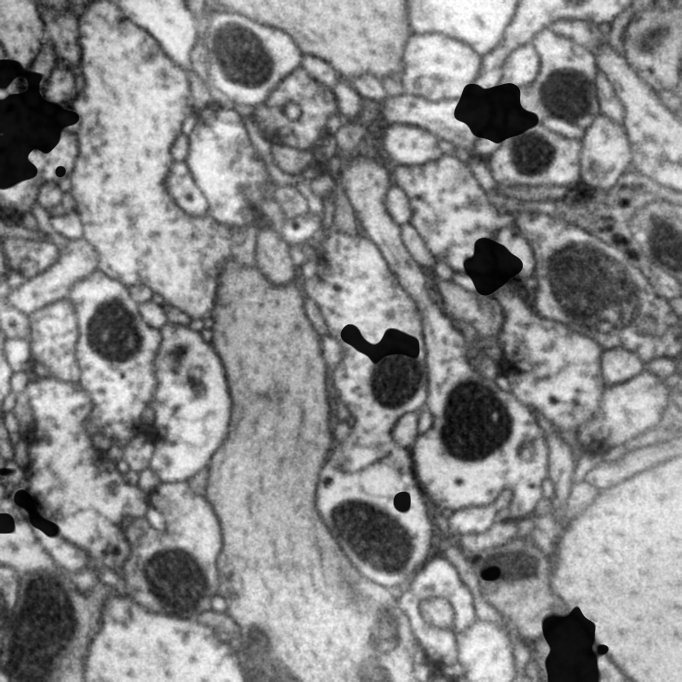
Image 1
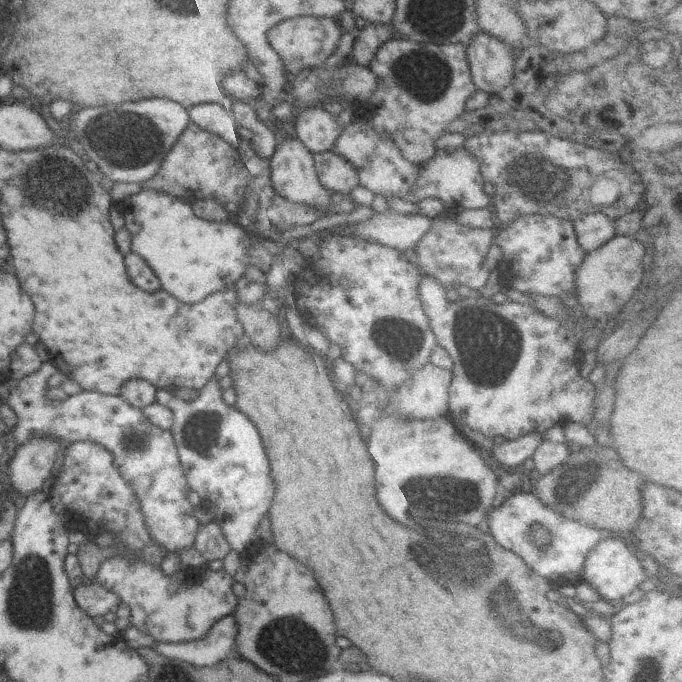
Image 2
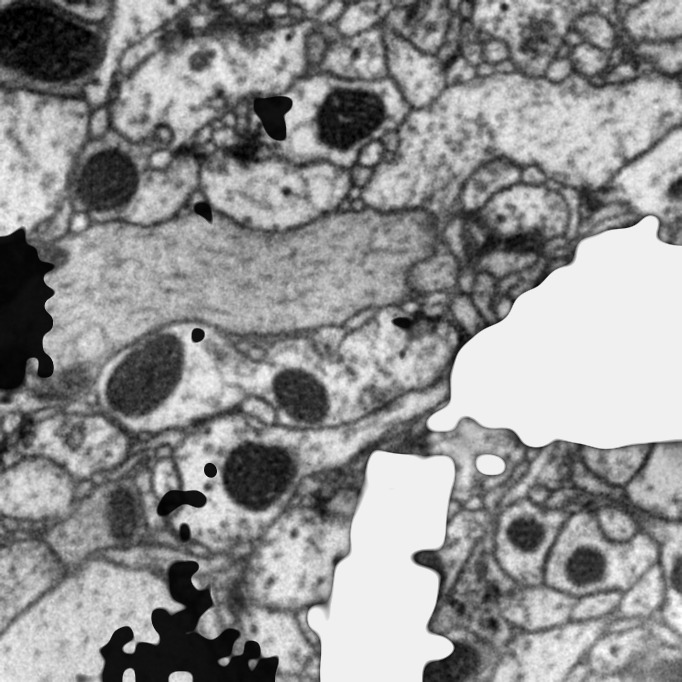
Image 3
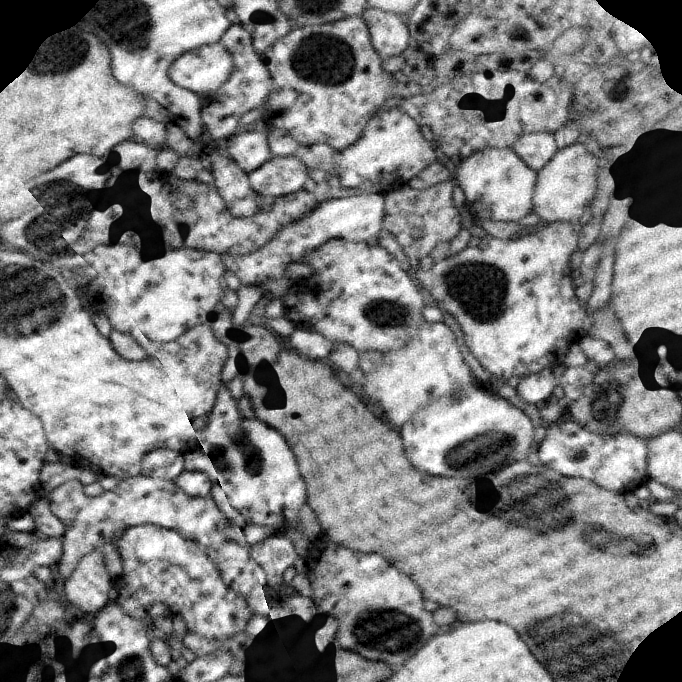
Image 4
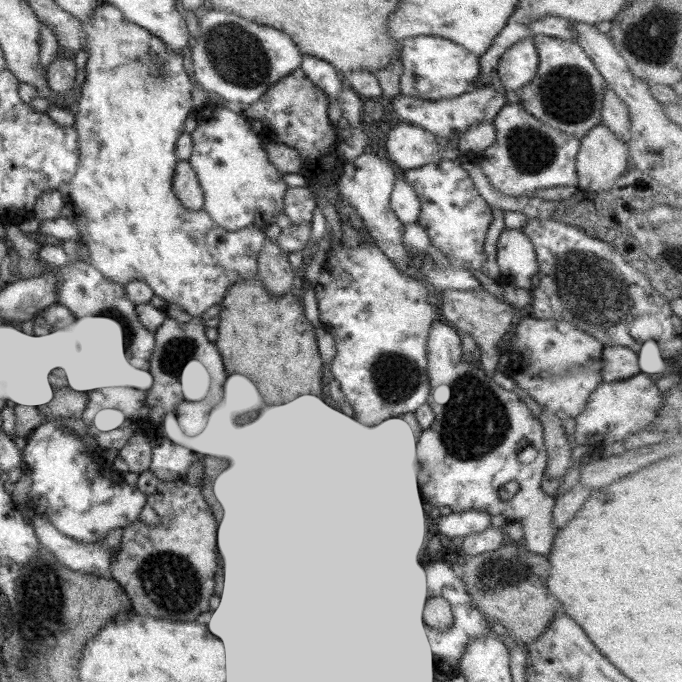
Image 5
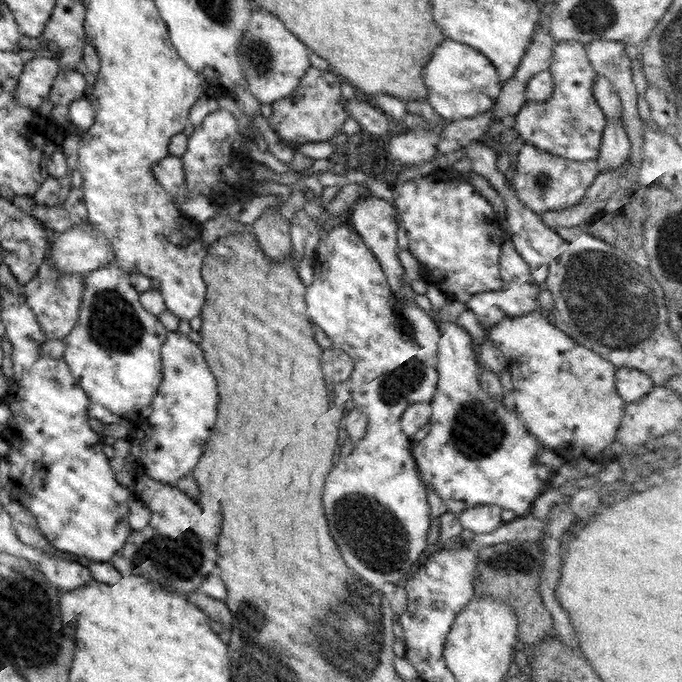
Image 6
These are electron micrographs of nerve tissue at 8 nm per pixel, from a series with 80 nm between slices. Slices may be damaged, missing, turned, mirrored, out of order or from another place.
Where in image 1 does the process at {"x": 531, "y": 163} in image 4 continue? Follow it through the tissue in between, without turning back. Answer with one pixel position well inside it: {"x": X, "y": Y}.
{"x": 619, "y": 365}

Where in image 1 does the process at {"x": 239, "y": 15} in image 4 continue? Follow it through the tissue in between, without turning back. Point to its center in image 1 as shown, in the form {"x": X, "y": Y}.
{"x": 523, "y": 65}

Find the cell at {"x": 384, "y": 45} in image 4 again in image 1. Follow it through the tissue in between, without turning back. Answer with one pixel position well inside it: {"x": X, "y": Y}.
{"x": 605, "y": 156}

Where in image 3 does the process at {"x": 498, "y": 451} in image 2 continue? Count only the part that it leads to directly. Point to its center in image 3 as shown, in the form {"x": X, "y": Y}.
{"x": 165, "y": 484}

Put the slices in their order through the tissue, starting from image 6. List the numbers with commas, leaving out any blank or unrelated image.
6, 3, 1, 5, 2, 4

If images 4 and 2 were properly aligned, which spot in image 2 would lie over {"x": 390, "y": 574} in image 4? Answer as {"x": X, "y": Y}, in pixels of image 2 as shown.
{"x": 314, "y": 600}

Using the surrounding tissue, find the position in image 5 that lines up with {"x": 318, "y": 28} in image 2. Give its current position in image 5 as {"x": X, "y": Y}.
{"x": 455, "y": 59}

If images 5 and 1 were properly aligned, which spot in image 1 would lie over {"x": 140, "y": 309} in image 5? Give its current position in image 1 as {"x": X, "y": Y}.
{"x": 140, "y": 309}

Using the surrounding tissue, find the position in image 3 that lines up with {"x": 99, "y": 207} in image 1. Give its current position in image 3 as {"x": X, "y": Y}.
{"x": 475, "y": 99}

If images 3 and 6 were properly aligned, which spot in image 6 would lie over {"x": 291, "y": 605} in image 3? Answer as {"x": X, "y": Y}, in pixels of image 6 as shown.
{"x": 609, "y": 405}

